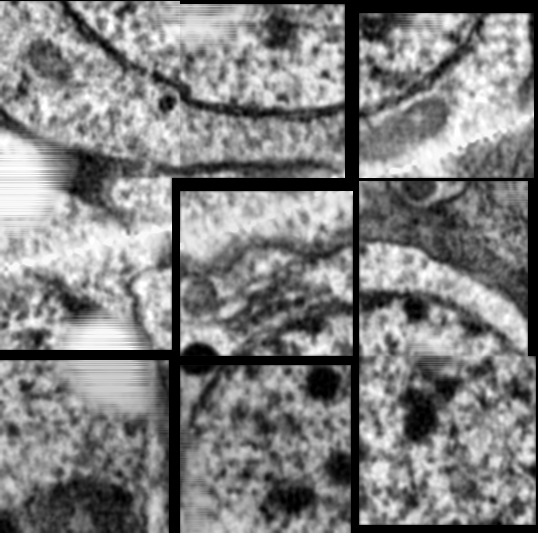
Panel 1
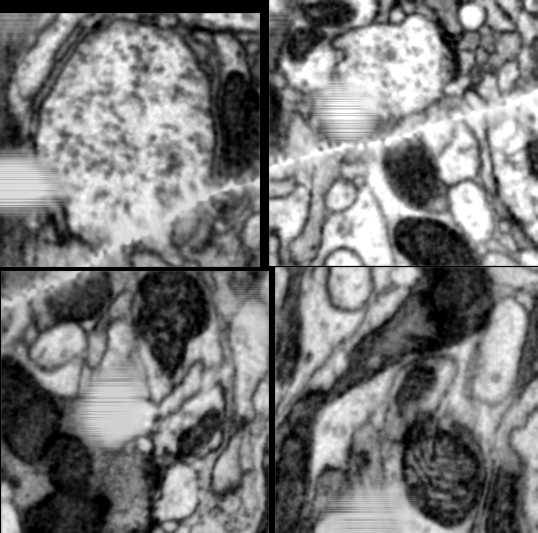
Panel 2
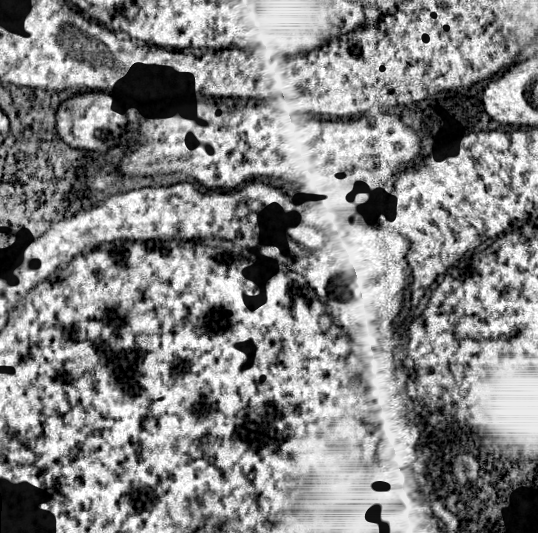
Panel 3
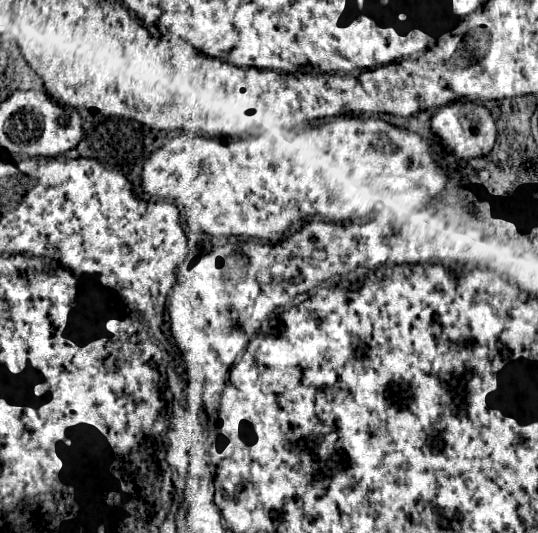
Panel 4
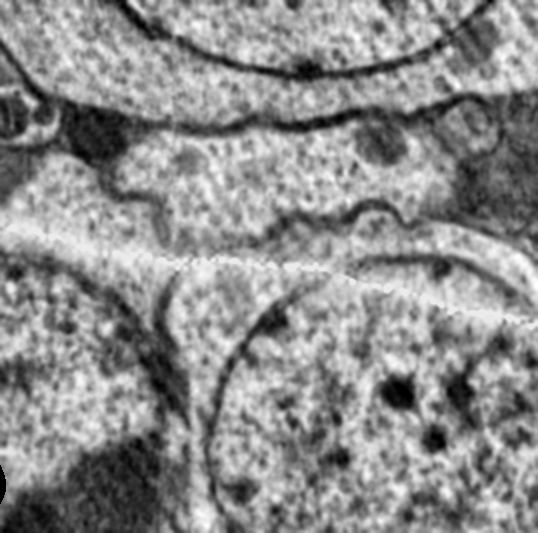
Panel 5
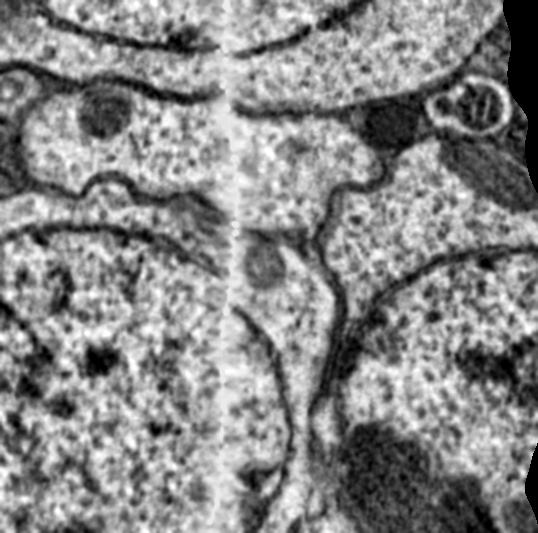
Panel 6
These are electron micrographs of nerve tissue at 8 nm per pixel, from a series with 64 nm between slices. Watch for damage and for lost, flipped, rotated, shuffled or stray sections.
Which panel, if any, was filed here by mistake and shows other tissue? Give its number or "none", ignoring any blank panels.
2

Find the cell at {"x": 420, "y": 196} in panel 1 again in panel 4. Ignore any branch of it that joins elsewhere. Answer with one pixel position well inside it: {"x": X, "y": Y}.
{"x": 467, "y": 130}

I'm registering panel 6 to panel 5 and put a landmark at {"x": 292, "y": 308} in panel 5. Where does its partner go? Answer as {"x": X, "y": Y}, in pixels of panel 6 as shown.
{"x": 211, "y": 279}

